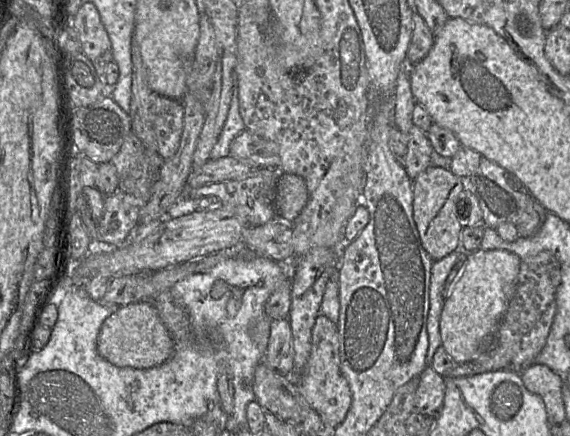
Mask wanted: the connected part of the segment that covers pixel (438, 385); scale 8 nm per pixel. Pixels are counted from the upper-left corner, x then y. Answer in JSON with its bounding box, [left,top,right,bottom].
[414,366,445,416]

